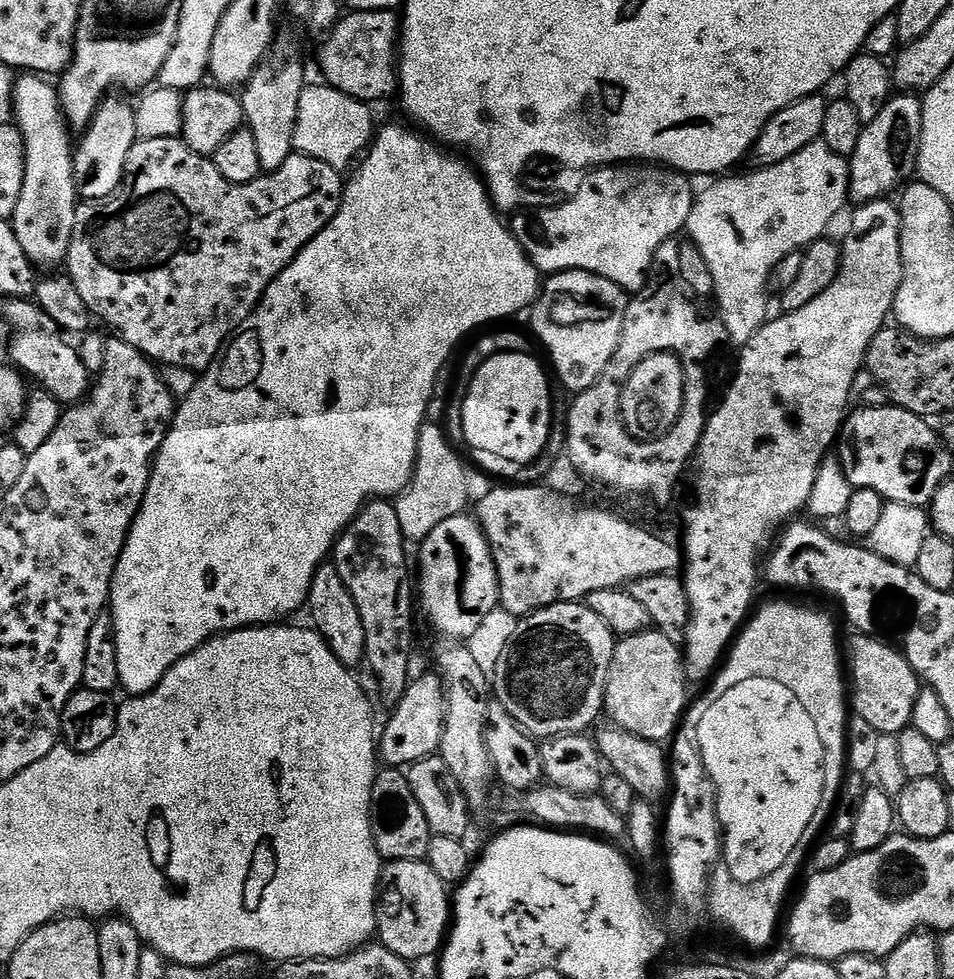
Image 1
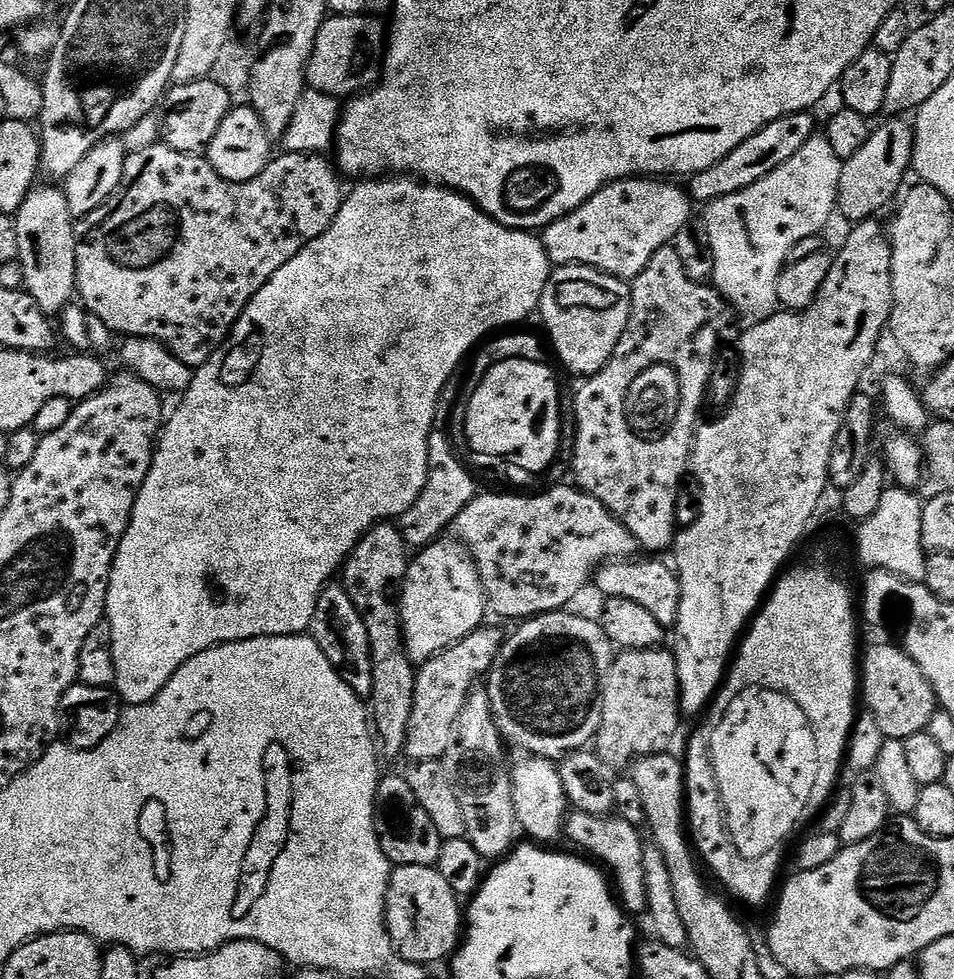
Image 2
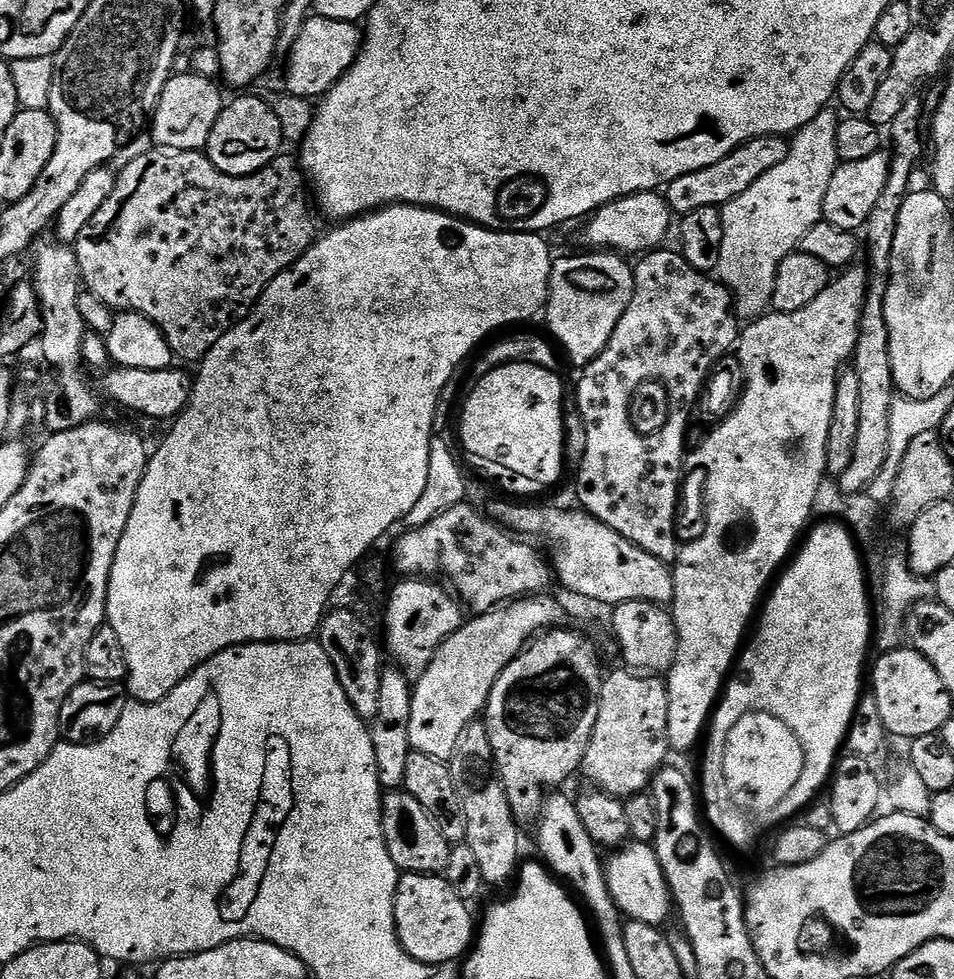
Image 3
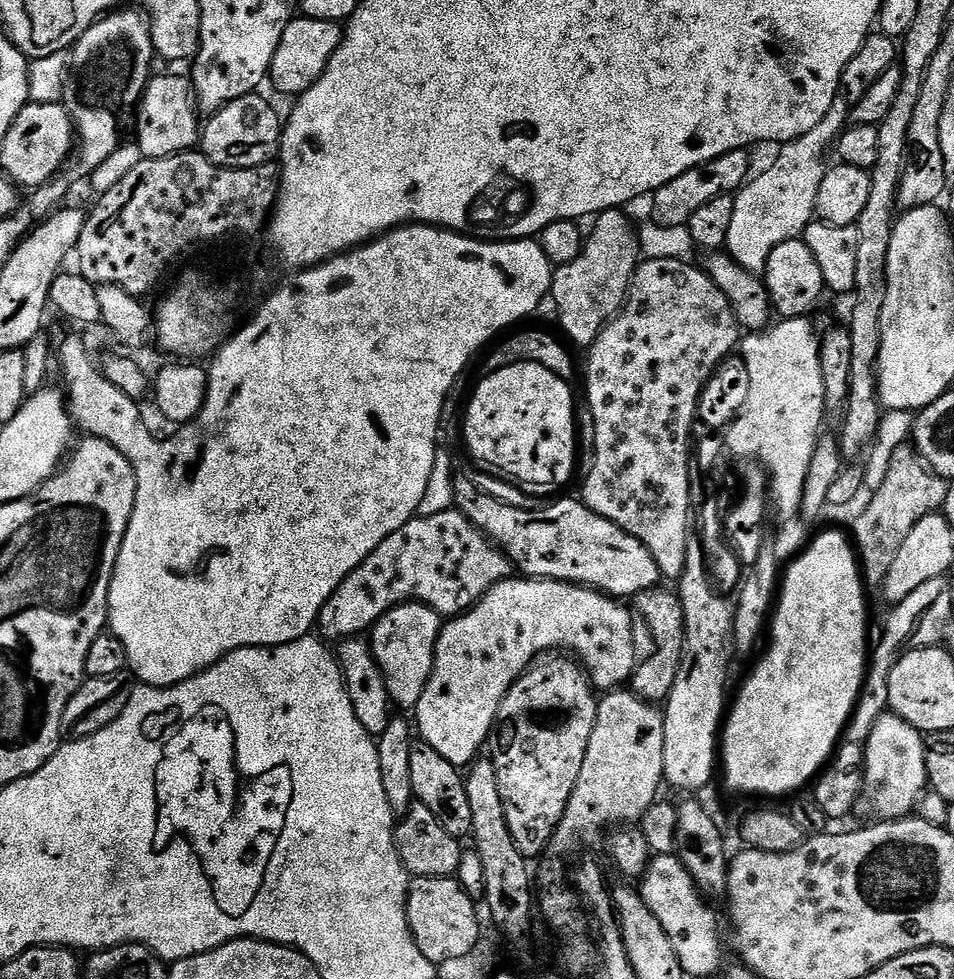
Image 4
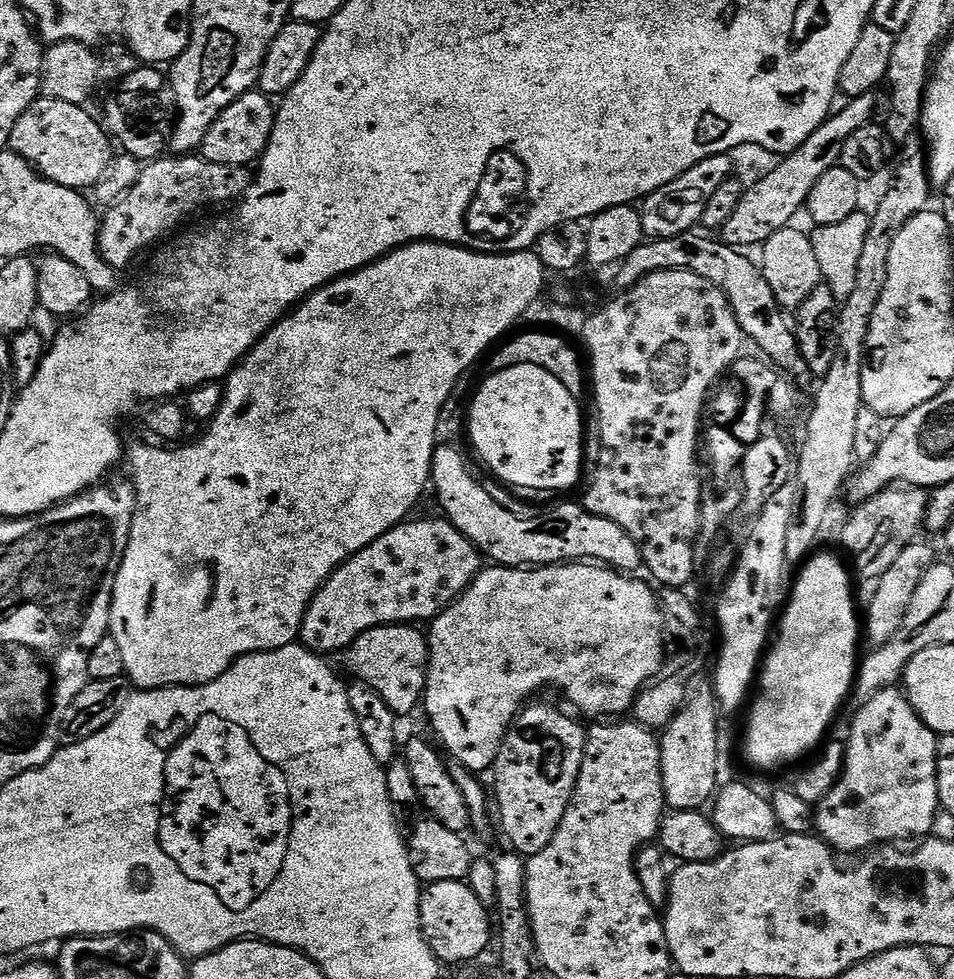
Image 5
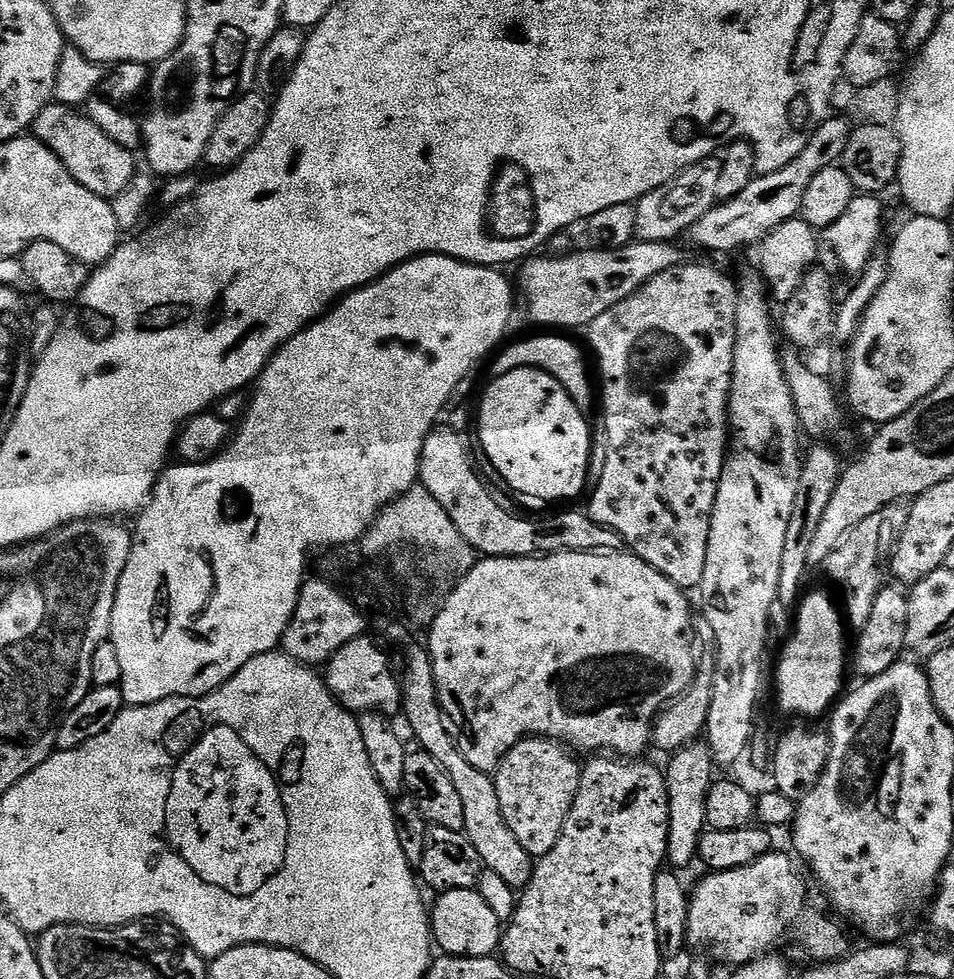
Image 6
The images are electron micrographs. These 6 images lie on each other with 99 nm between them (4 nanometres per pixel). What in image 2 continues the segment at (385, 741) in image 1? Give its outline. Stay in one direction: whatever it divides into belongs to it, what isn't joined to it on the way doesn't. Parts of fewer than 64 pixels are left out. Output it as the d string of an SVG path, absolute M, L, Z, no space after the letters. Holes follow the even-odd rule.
M481 626L444 652L419 665L414 690L414 710L410 710L410 726L404 743L404 756L409 761L439 760L451 742L454 722L462 714L462 706L476 680L491 672L500 652L502 635L496 628Z

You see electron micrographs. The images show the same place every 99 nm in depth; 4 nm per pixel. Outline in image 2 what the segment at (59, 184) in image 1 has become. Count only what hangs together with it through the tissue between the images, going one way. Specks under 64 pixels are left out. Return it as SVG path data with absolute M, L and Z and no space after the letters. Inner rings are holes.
M33 187L14 216L18 265L24 275L23 287L49 318L56 318L65 307L73 303L77 295L74 218L70 214L63 187L40 187Z

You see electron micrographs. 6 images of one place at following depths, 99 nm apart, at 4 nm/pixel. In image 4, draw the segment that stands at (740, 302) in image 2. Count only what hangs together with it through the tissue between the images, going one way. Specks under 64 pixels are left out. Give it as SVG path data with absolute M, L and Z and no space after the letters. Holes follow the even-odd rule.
M837 98L830 106L826 118L822 118L822 122L818 122L818 126L814 126L814 130L802 134L796 140L788 141L777 151L780 153L777 154L776 161L761 176L753 175L744 187L735 193L734 219L730 222L726 251L734 258L734 262L738 262L738 266L757 274L763 273L766 262L770 258L770 250L774 250L774 246L787 240L803 237L805 230L809 224L813 223L816 216L818 186L822 186L822 178L826 171L824 159L827 158L828 152L830 156L830 149L849 123L848 112L850 112L850 105Z

